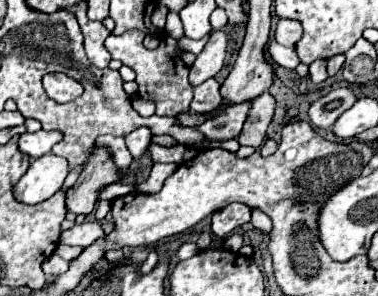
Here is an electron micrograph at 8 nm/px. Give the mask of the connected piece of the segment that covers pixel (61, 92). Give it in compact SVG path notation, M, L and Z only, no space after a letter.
M49 73L43 77L45 93L55 99L57 103L67 103L81 95L81 83L67 77L65 73Z

